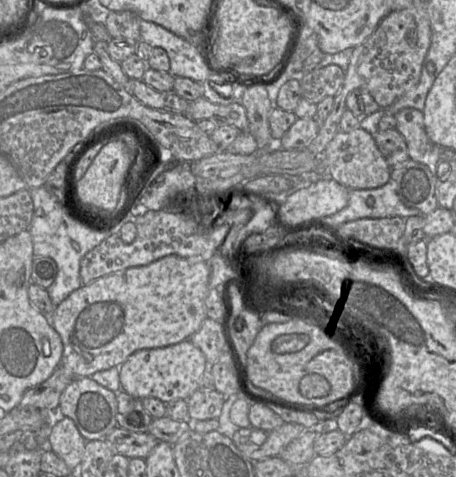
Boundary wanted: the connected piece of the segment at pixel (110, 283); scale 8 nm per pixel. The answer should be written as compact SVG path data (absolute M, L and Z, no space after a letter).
M170 255L148 265L113 272L81 285L55 306L49 316L63 343L60 366L69 371L72 378L91 376L95 372L120 366L138 350L167 347L189 339L208 318L205 300L209 293L209 279L210 269L206 261Z

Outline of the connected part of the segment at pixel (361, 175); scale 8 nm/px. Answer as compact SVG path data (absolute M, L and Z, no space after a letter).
M357 127L350 132L338 131L322 154L322 171L348 189L374 189L391 179L391 168L379 151L375 139L366 130Z

